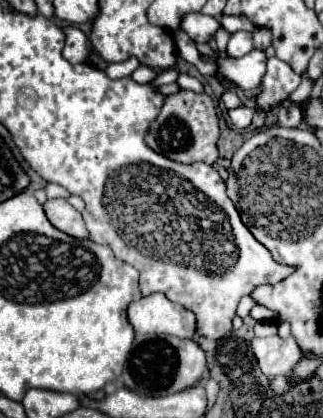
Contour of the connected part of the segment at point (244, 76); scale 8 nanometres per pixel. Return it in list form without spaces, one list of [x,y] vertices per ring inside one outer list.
[[[250,51],[244,57],[238,59],[218,59],[218,73],[220,79],[226,77],[230,81],[234,81],[240,89],[256,89],[262,83],[262,77],[266,73],[266,55],[264,51]]]

